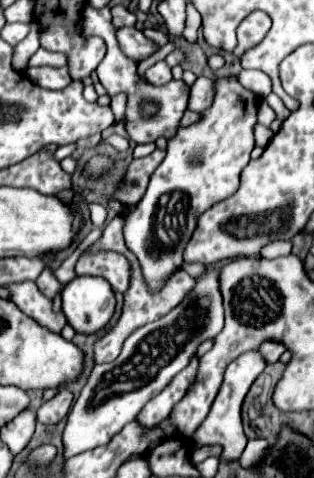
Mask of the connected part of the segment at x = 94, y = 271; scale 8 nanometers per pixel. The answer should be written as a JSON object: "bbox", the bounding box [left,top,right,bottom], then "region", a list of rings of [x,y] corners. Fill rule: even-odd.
{"bbox":[76,252,130,294],"region":[[[100,252],[90,256],[80,256],[76,262],[78,276],[102,276],[106,278],[112,288],[124,294],[130,286],[130,262],[126,256],[116,252]]]}

